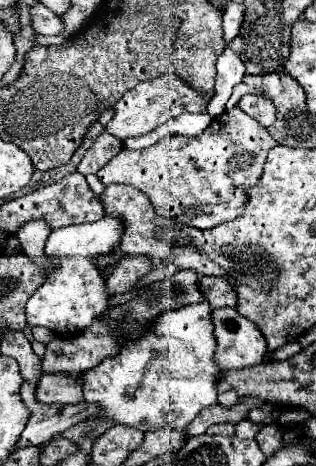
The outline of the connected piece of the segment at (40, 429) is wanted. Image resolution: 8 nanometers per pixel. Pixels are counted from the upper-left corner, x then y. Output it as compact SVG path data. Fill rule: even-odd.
M24 383L20 389L22 401L26 407L32 407L32 417L26 423L26 429L16 443L16 449L30 445L44 445L54 435L70 429L72 425L98 413L98 407L78 403L78 405L58 405L58 403L40 403L36 399L36 385Z

